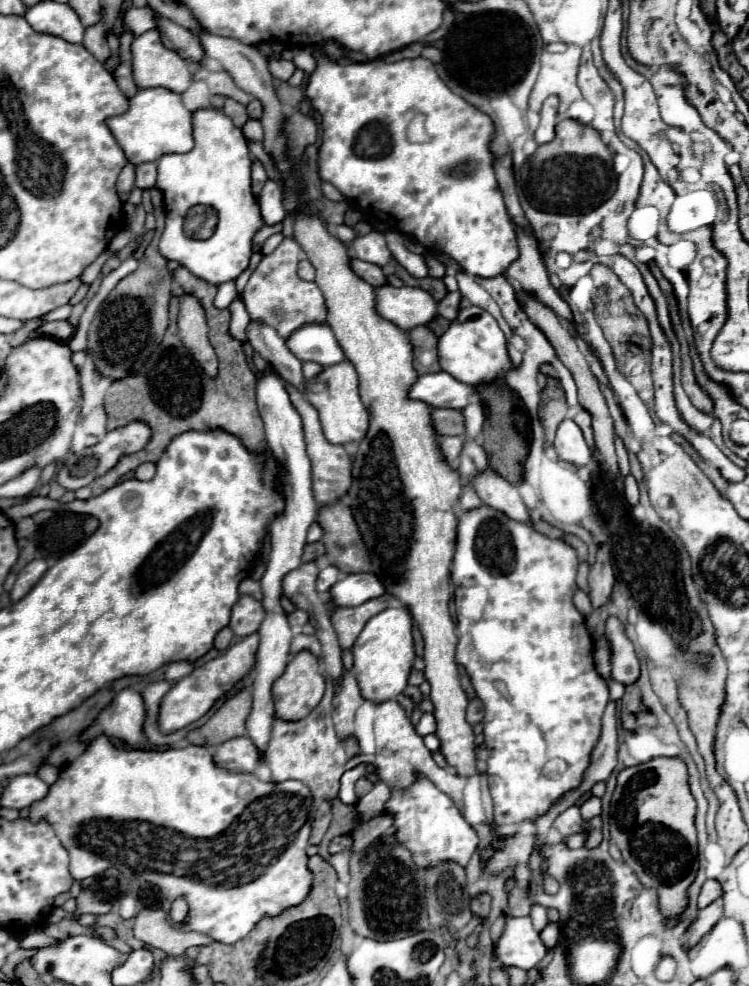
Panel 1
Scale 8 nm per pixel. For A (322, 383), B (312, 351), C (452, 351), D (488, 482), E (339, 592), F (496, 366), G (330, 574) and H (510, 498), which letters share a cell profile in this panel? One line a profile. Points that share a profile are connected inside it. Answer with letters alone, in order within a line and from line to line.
A
B
C F
D H
E
G

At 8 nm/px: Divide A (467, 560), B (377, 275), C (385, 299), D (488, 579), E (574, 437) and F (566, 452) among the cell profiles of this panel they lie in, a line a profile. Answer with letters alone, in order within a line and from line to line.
A D
B
C
E F

